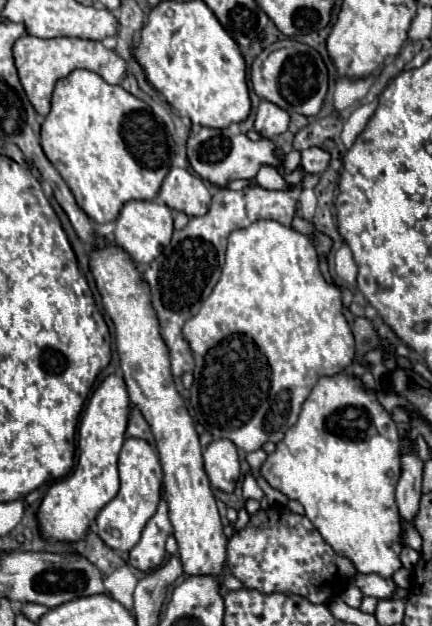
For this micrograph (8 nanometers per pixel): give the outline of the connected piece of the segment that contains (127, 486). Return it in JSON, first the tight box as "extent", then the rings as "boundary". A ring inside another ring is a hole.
{"extent":[96,439,162,551],"boundary":[[[126,439],[118,459],[118,471],[122,483],[120,491],[110,503],[102,507],[102,511],[96,517],[96,527],[100,539],[108,547],[112,547],[114,551],[130,551],[140,541],[140,533],[146,521],[154,515],[158,507],[160,489],[162,489],[162,465],[158,461],[156,451],[146,441]]]}

